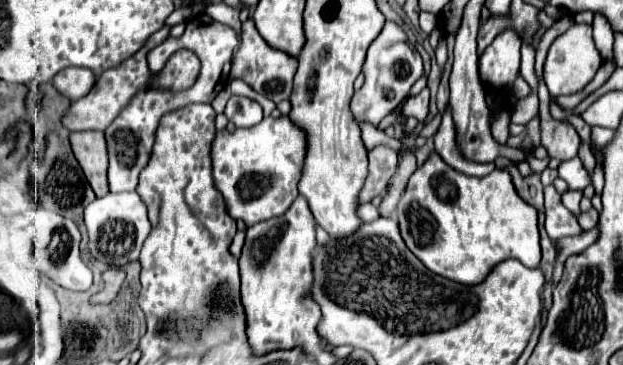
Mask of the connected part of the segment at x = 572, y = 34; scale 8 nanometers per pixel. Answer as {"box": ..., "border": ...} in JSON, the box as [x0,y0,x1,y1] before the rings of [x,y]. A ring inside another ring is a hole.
{"box":[543,24,601,98],"border":[[[573,24],[549,48],[549,54],[545,60],[545,70],[543,70],[543,78],[545,78],[545,84],[549,88],[549,94],[553,98],[557,98],[561,94],[575,94],[575,92],[583,90],[593,80],[599,66],[601,66],[601,56],[595,48],[595,42],[591,36],[591,26]]]}

